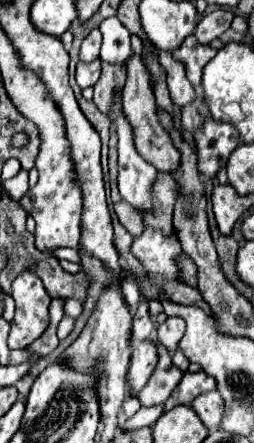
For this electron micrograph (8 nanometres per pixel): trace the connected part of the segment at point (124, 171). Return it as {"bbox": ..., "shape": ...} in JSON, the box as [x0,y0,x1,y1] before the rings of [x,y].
{"bbox":[112,89,156,207],"shape":[[[112,89],[112,125],[118,133],[118,189],[132,207],[148,207],[148,187],[156,177],[156,167],[140,157],[134,145],[134,129],[122,109],[122,89]]]}

